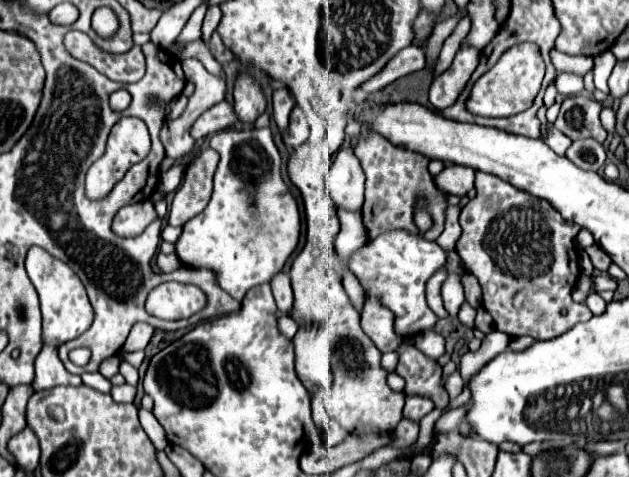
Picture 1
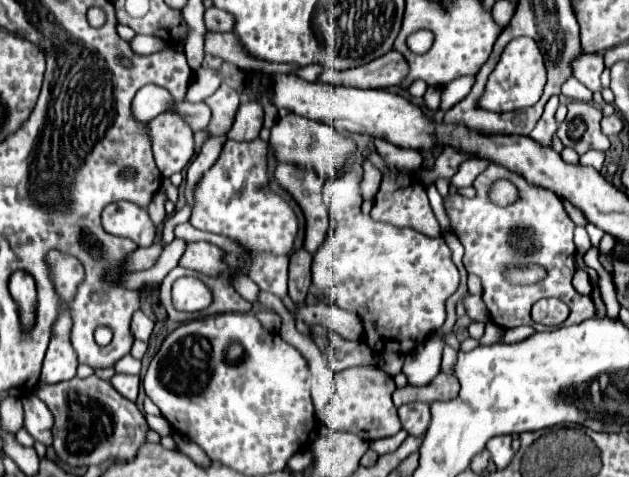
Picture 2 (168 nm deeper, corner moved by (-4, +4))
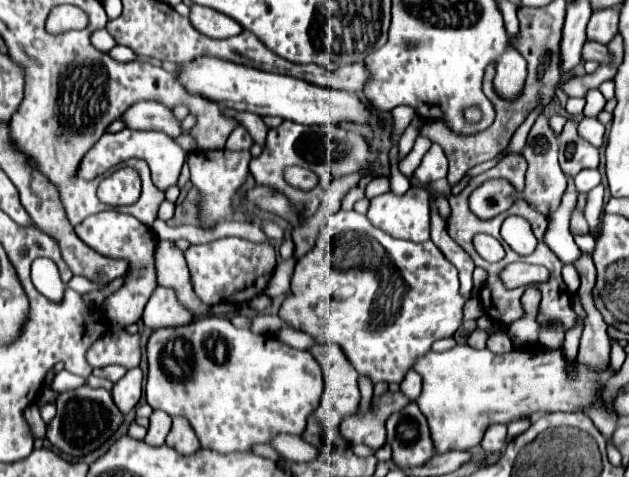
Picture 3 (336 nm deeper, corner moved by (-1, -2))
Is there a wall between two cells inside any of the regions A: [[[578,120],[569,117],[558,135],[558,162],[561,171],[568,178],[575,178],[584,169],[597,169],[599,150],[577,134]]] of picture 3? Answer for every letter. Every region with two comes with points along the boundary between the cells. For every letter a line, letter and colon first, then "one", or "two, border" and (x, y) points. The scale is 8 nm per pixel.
A: one

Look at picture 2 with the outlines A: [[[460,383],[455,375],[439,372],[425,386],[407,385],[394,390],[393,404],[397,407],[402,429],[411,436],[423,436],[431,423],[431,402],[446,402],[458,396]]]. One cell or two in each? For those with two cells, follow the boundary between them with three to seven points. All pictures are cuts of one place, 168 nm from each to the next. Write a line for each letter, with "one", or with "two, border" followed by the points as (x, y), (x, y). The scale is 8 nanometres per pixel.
A: two, border (430, 403), (419, 400), (404, 403), (397, 407)

